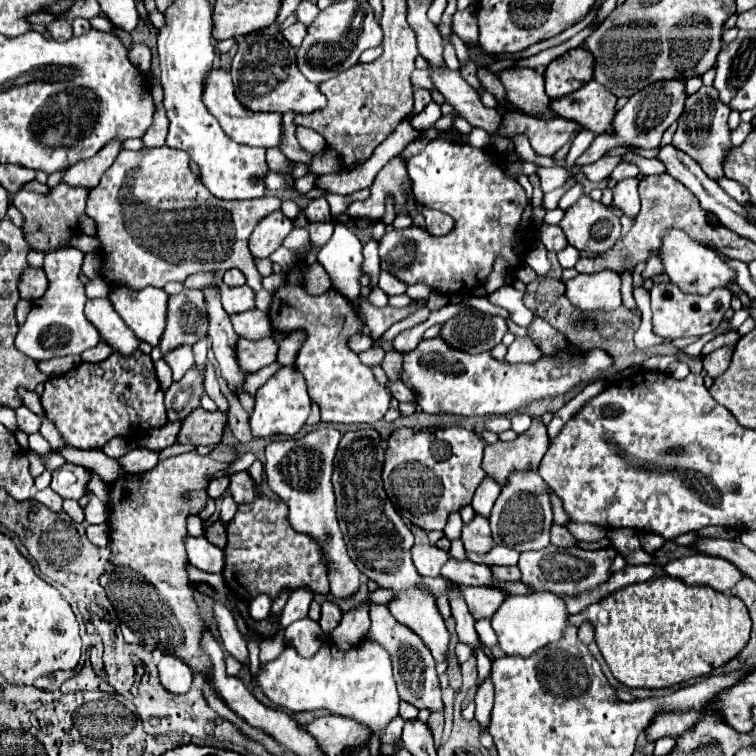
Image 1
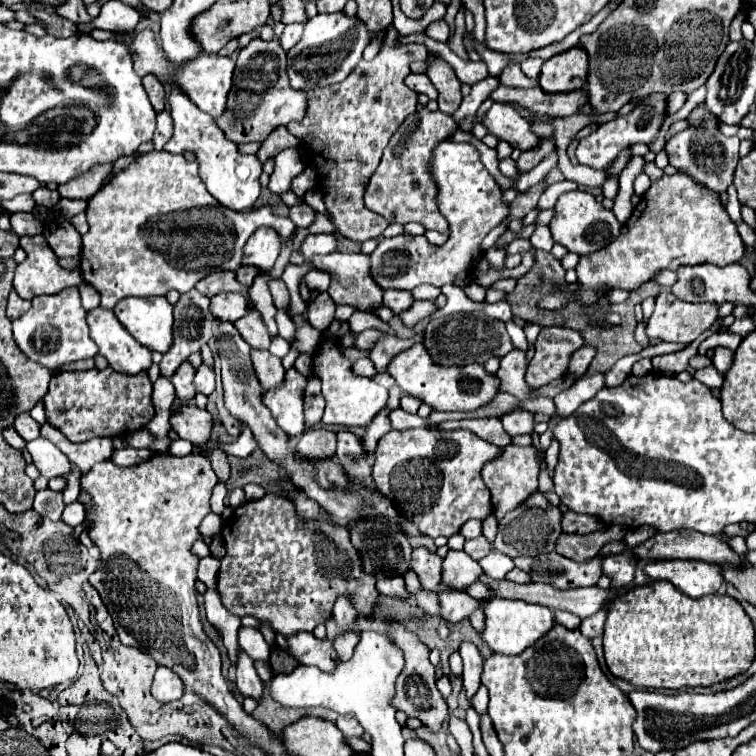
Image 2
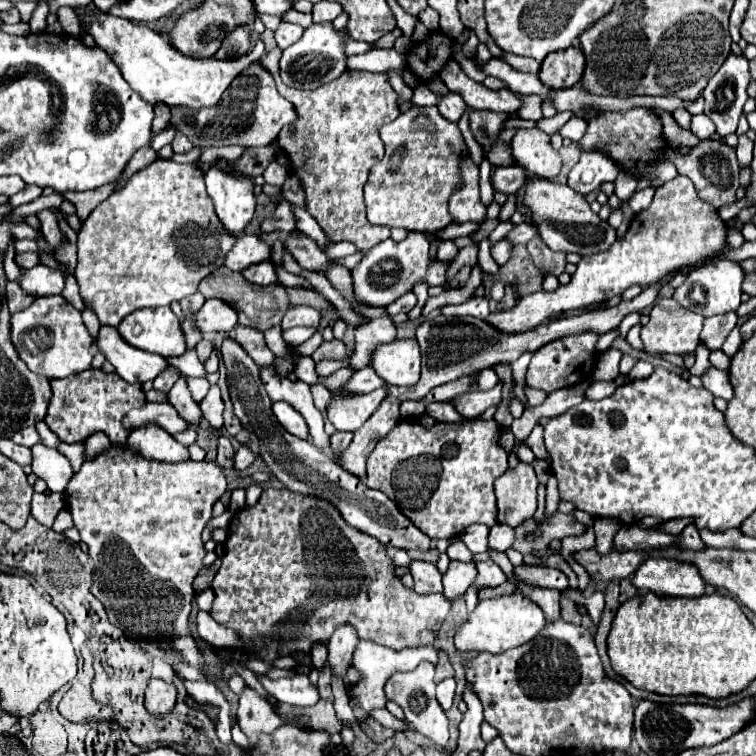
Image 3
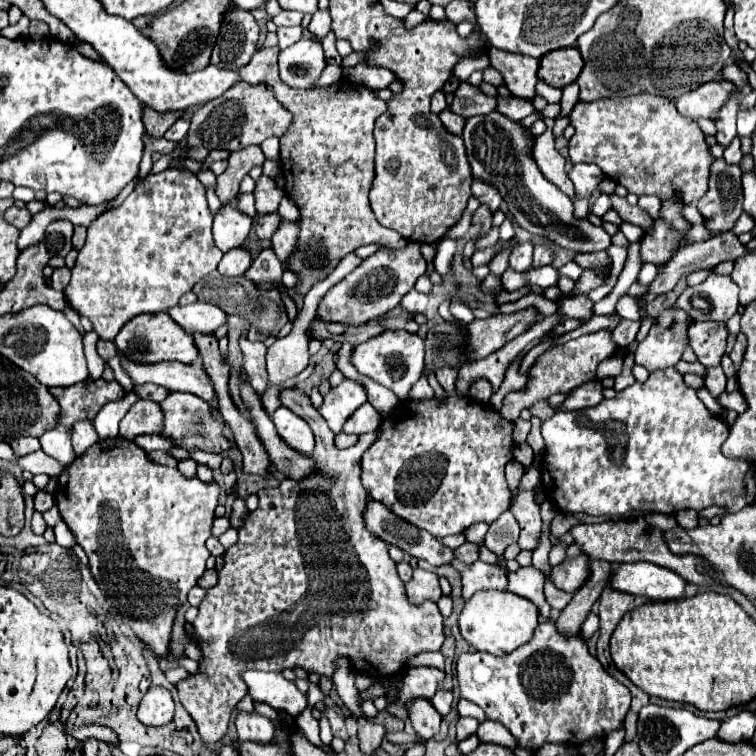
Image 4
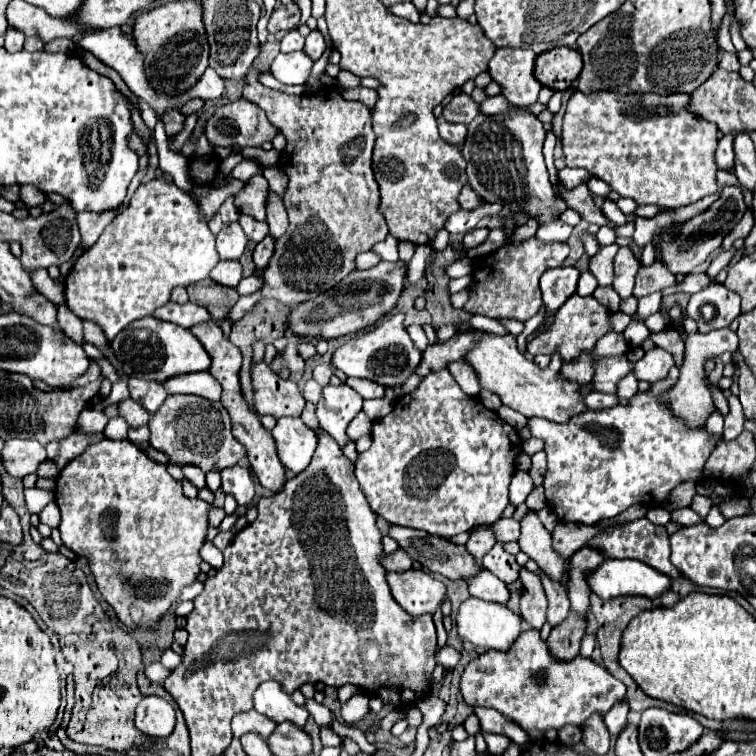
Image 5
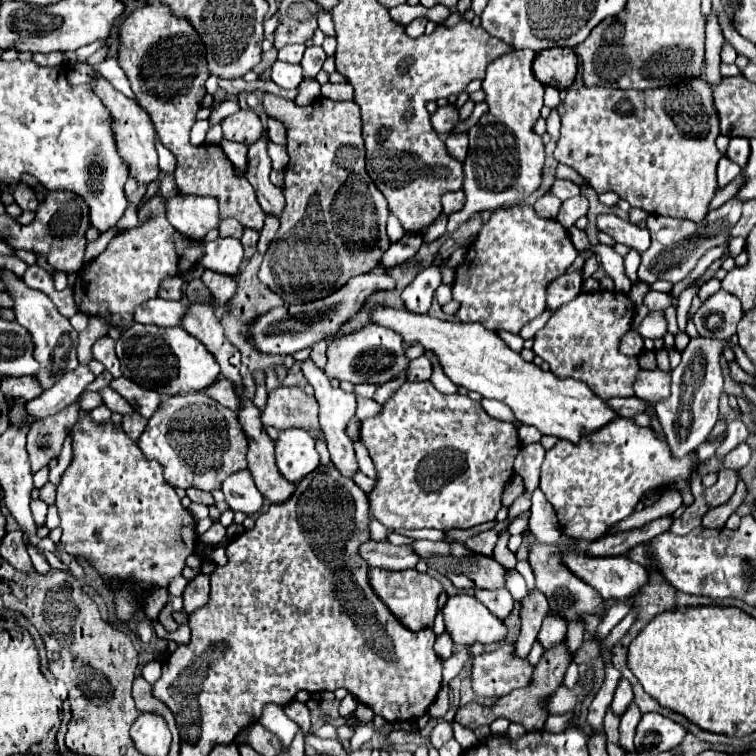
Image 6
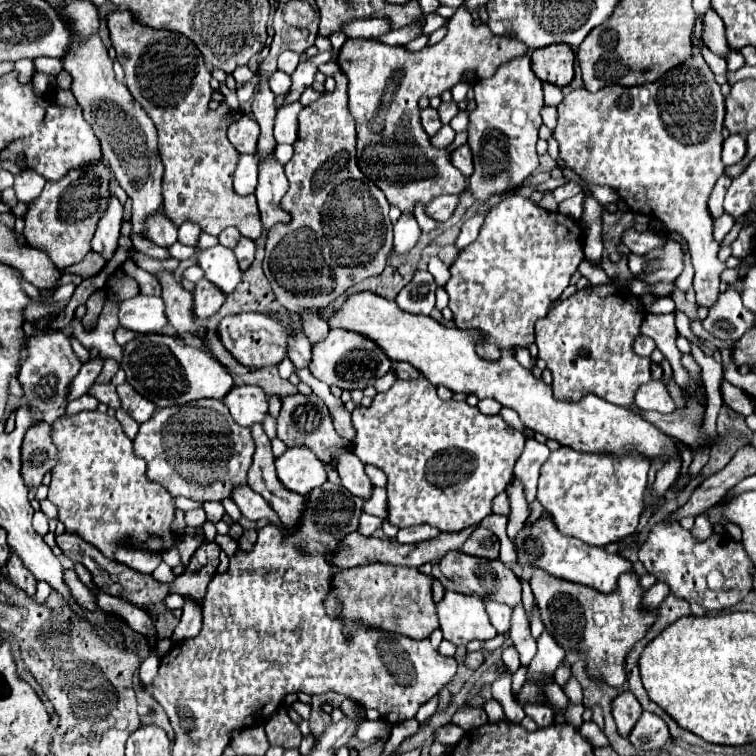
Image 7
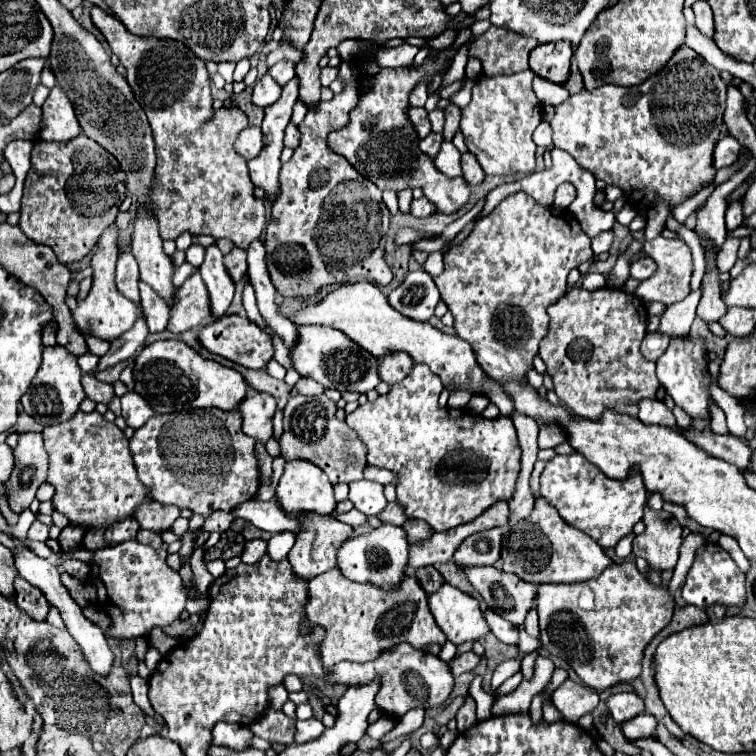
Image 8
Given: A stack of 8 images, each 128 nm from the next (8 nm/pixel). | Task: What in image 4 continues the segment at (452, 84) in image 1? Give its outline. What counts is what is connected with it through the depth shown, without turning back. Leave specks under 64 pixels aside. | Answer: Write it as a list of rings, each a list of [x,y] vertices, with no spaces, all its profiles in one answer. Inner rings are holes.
[[[548,128],[544,134],[536,136],[534,138],[534,148],[532,148],[532,156],[538,164],[538,168],[542,170],[542,174],[552,182],[556,184],[562,192],[566,192],[566,196],[572,198],[572,202],[576,200],[574,196],[574,186],[570,182],[570,178],[566,176],[566,170],[564,170],[564,164],[566,160],[558,154],[558,150],[554,148],[554,134],[552,134],[552,128]]]

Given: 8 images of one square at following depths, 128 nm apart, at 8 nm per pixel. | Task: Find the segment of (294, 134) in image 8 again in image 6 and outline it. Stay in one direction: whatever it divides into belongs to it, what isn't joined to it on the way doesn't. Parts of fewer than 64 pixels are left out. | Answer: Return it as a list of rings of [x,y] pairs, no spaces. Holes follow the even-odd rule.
[[[304,80],[298,90],[300,90],[300,94],[294,100],[298,106],[308,106],[312,100],[316,100],[320,96],[320,84],[316,80]],[[268,118],[268,136],[274,144],[286,144],[286,128],[282,122],[274,120],[274,118]]]

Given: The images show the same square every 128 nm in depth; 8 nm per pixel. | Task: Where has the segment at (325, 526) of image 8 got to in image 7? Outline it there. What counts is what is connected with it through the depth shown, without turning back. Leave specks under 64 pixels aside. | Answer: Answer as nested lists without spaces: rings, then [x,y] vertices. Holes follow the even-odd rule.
[[[254,424],[252,436],[254,436],[256,452],[254,452],[254,462],[250,466],[250,472],[248,472],[248,486],[254,492],[258,492],[272,506],[272,510],[280,516],[282,524],[290,532],[294,532],[294,528],[298,528],[298,520],[302,518],[302,508],[306,506],[306,498],[278,484],[270,440],[264,434],[260,424]],[[466,528],[462,532],[440,532],[438,538],[430,540],[430,542],[416,542],[416,544],[400,544],[400,542],[390,542],[390,540],[378,540],[378,538],[366,538],[360,532],[352,532],[350,536],[346,536],[346,540],[342,540],[342,548],[338,548],[340,552],[334,552],[334,566],[338,568],[352,568],[352,566],[360,566],[360,564],[372,564],[372,562],[384,562],[384,564],[396,564],[396,566],[422,566],[426,562],[438,562],[442,556],[446,556],[446,552],[454,552],[460,550],[462,544],[468,540],[468,536],[476,530],[474,528]]]

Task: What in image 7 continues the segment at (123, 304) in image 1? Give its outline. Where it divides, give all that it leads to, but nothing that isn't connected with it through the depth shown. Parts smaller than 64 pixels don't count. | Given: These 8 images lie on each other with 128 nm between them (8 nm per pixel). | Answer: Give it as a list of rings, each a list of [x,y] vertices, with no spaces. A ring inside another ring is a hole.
[[[136,334],[132,342],[124,346],[124,360],[120,368],[126,372],[126,382],[154,402],[158,408],[182,406],[200,398],[218,398],[226,396],[234,388],[230,372],[202,348],[186,344],[178,336],[164,334]]]

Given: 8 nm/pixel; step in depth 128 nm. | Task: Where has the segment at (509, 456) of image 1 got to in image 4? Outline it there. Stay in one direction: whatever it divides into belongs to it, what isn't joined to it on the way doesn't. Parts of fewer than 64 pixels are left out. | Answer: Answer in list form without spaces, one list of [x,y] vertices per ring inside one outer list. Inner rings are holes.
[[[530,466],[520,482],[520,492],[518,496],[512,500],[510,512],[514,514],[514,518],[518,520],[522,532],[518,538],[518,546],[522,550],[534,552],[538,548],[538,538],[542,532],[542,520],[540,520],[540,506],[534,502],[534,486],[540,480],[540,472],[538,468]]]

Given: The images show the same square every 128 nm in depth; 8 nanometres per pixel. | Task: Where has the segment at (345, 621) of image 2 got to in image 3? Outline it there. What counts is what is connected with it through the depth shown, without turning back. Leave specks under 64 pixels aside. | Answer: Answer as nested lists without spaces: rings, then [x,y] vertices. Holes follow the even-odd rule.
[[[350,624],[340,626],[328,642],[328,664],[334,676],[346,680],[346,670],[352,666],[352,654],[358,644],[356,630]]]

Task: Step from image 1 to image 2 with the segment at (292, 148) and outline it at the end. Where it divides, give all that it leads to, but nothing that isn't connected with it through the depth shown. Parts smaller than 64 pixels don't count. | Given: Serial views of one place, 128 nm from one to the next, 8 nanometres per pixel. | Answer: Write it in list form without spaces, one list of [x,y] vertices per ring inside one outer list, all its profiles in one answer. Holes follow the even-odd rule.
[[[282,126],[282,128],[276,128],[260,146],[260,150],[256,152],[258,160],[262,160],[262,164],[270,158],[274,158],[278,152],[282,152],[284,148],[290,148],[290,146],[296,146],[296,138]]]

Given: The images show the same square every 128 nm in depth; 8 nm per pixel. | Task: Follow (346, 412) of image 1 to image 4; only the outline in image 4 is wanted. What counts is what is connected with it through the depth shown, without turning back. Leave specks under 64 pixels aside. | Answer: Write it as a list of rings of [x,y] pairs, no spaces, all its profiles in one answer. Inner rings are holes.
[[[362,404],[344,424],[344,432],[346,434],[366,434],[366,432],[374,432],[380,424],[380,412],[370,404]]]

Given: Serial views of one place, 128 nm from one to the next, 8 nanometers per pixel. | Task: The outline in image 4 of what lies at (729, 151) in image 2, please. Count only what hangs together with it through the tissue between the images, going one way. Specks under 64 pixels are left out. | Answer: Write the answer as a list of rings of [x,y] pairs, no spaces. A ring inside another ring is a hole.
[[[722,158],[710,168],[710,188],[700,198],[698,210],[712,234],[732,230],[742,214],[740,174],[740,166],[728,166]]]

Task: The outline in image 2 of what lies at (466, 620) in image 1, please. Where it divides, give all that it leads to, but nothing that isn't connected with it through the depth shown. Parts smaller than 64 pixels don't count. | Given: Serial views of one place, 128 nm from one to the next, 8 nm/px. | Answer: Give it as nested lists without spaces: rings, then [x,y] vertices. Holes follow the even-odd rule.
[[[464,642],[460,646],[460,656],[464,662],[464,674],[462,674],[464,690],[466,690],[466,696],[470,700],[480,688],[480,674],[482,674],[482,662],[484,660],[472,642]]]

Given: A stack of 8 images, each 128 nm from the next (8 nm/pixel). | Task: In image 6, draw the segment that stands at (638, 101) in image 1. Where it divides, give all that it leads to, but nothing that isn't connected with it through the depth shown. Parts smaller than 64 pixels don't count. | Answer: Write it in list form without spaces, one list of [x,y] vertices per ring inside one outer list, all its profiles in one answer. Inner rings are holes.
[[[556,180],[556,182],[550,186],[550,192],[552,192],[556,198],[560,198],[560,200],[568,200],[568,198],[572,198],[572,196],[578,196],[578,194],[580,194],[580,188],[578,188],[574,182],[570,182],[570,180]]]

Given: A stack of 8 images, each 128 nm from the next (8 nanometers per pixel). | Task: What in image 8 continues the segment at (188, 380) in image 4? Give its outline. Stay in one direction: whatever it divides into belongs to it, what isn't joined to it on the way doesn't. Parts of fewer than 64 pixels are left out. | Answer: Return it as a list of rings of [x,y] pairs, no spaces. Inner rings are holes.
[[[256,392],[246,396],[238,410],[244,418],[244,434],[252,436],[260,444],[266,444],[272,438],[272,418],[276,412],[276,400],[270,394]]]

